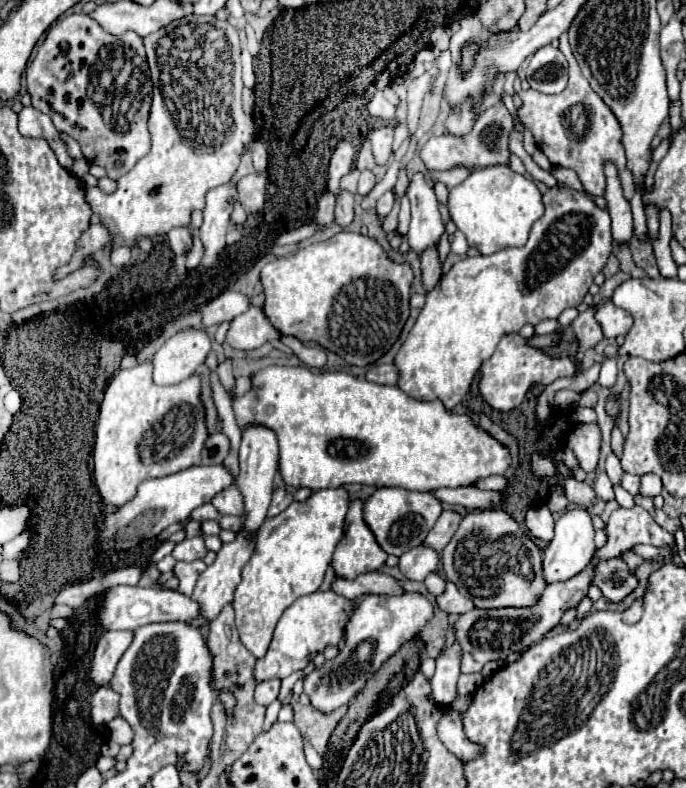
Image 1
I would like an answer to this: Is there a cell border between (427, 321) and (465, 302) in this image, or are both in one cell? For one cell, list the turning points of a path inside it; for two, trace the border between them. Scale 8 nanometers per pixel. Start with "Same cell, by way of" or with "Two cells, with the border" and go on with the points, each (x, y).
Same cell, by way of (444, 306)

